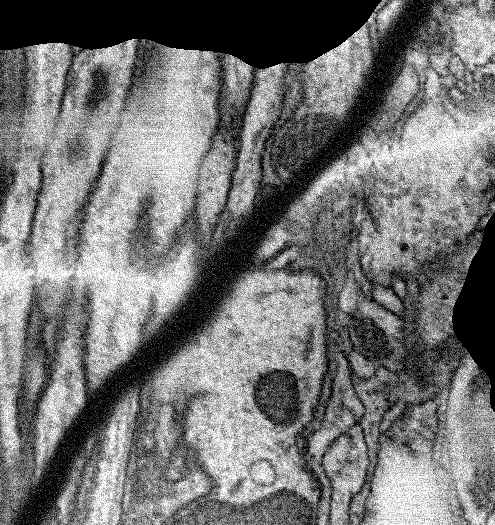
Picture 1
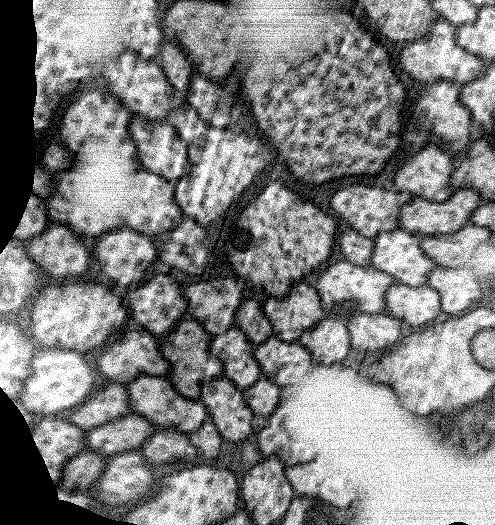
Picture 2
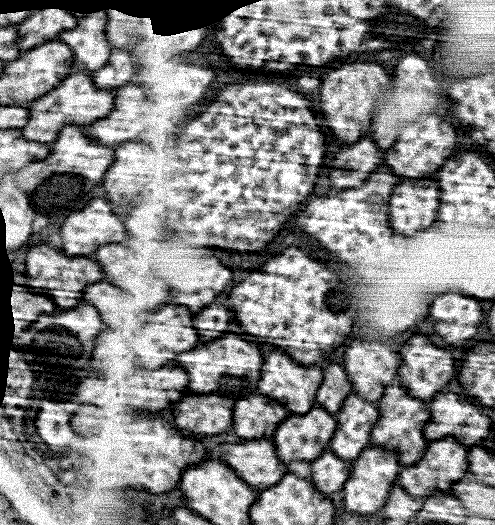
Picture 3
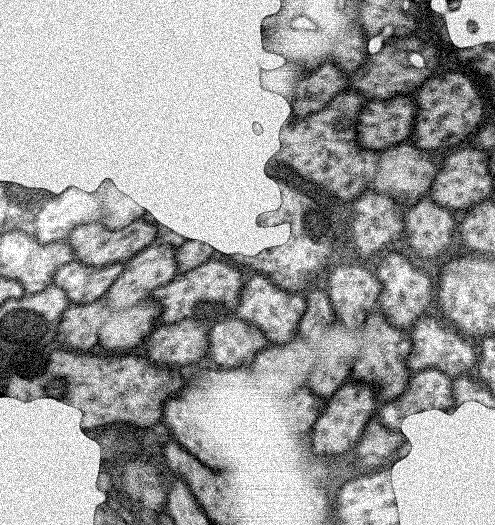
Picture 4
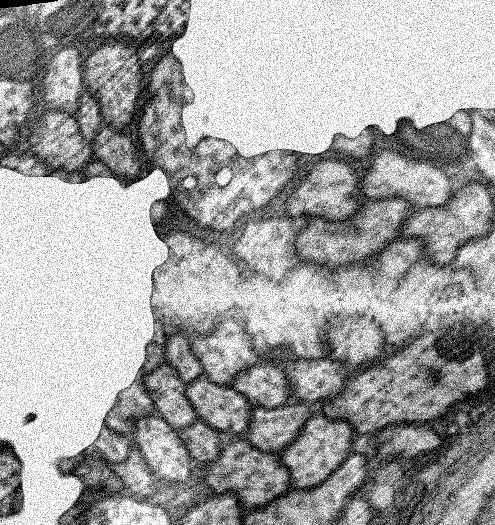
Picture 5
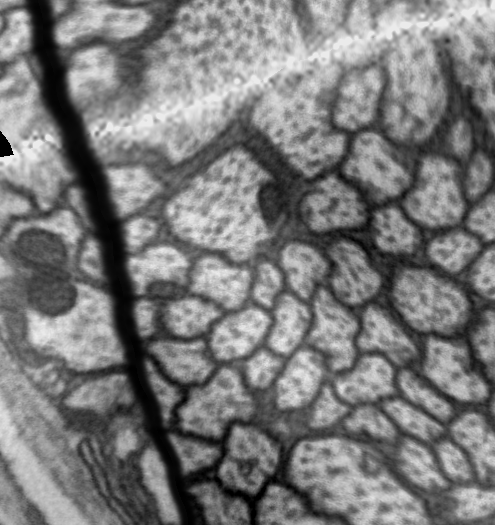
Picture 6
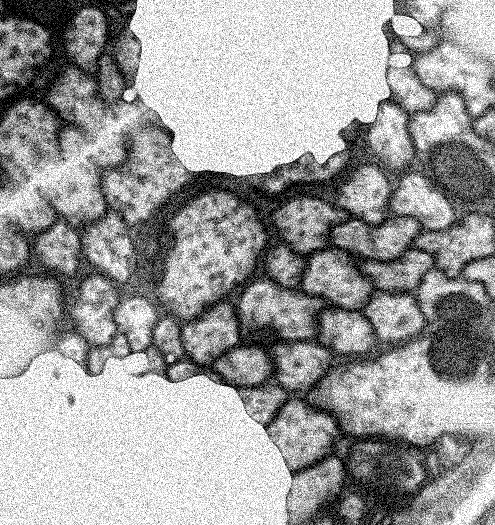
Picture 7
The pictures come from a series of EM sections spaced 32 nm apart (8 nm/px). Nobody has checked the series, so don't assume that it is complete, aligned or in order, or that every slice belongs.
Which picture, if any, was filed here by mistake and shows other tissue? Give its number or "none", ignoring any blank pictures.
1

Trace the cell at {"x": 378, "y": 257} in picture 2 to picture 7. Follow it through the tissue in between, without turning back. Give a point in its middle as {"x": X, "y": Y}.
{"x": 332, "y": 273}

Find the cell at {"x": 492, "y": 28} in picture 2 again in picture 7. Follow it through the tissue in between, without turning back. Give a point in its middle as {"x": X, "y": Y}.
{"x": 453, "y": 68}

